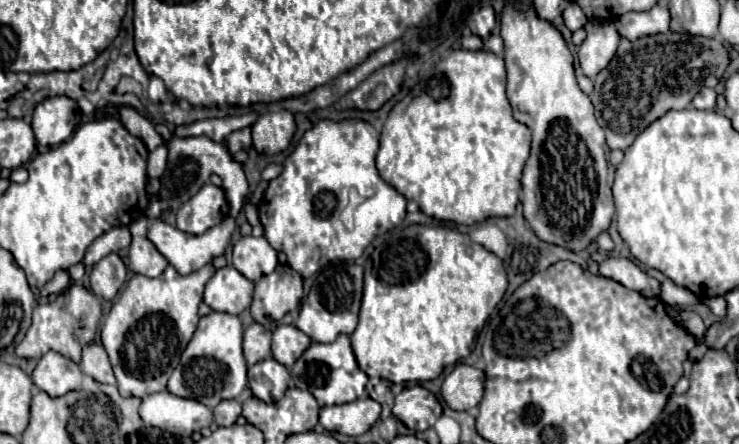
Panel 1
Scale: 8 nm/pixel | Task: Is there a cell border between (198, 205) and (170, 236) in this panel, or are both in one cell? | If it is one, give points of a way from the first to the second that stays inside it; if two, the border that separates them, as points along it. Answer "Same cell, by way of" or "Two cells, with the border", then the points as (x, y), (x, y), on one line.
Two cells, with the border (175, 224), (180, 231), (188, 235), (200, 236), (208, 232), (208, 229), (220, 224), (225, 219), (225, 216), (227, 216)

